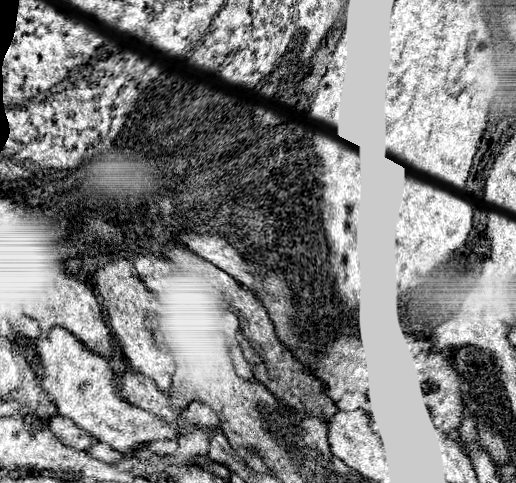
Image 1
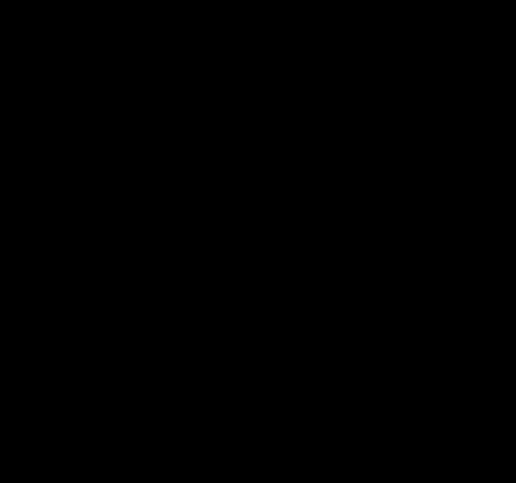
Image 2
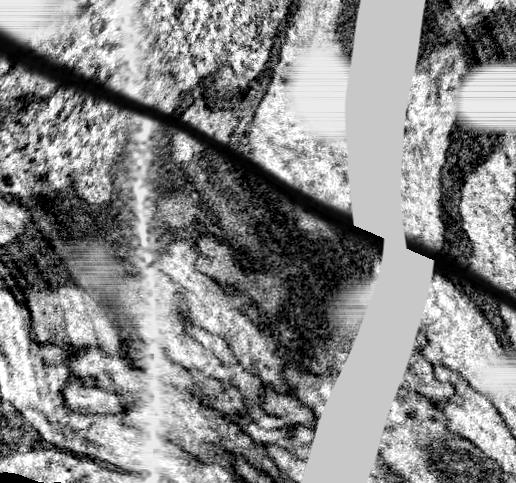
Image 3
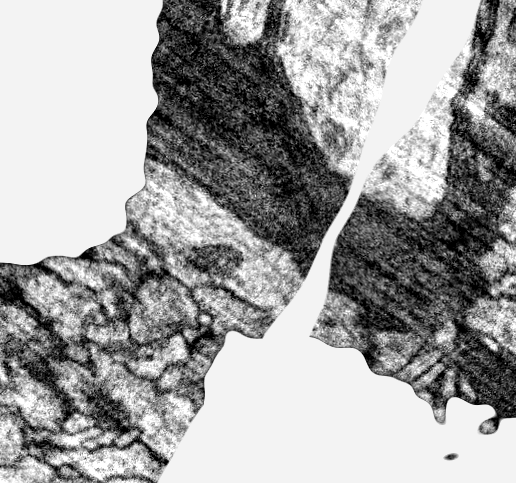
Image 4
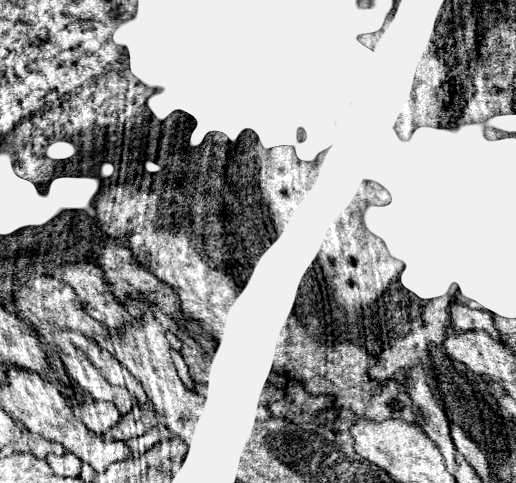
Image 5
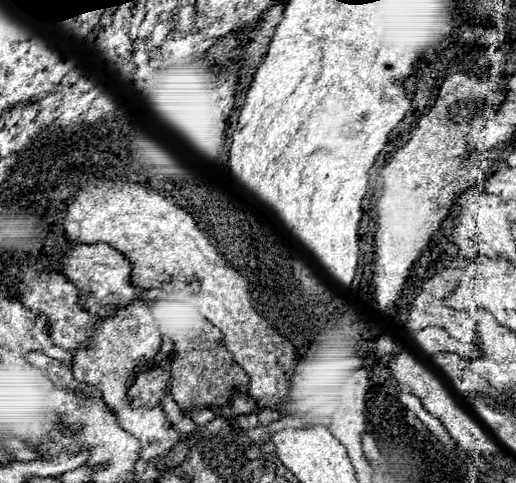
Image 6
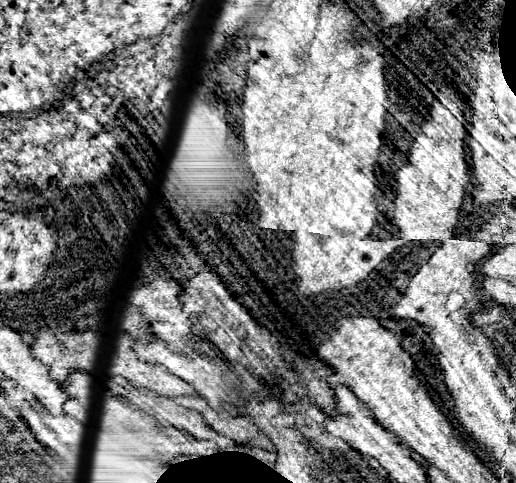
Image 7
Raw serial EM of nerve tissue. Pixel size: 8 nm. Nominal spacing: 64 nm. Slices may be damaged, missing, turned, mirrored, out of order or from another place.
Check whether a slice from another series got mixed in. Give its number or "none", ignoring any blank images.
none

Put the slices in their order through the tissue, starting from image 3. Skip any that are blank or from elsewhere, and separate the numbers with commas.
3, 7, 1, 5, 6, 4

